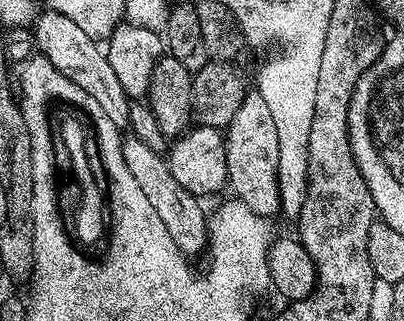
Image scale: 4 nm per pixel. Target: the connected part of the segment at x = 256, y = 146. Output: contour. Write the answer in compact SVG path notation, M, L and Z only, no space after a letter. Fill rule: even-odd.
M244 93L243 103L237 114L225 127L227 151L227 186L234 197L253 212L268 220L281 210L279 200L279 149L277 148L277 124L273 120L271 102L259 94Z

